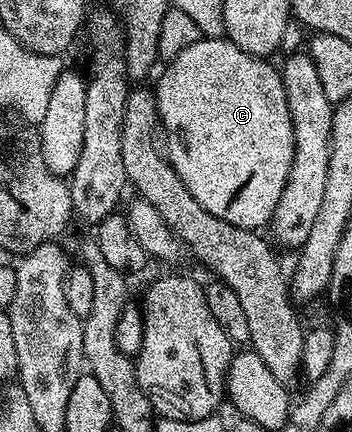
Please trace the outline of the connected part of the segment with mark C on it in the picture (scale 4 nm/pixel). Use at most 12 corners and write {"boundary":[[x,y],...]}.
{"boundary":[[203,38],[154,88],[188,194],[265,229],[294,131],[282,73]]}

